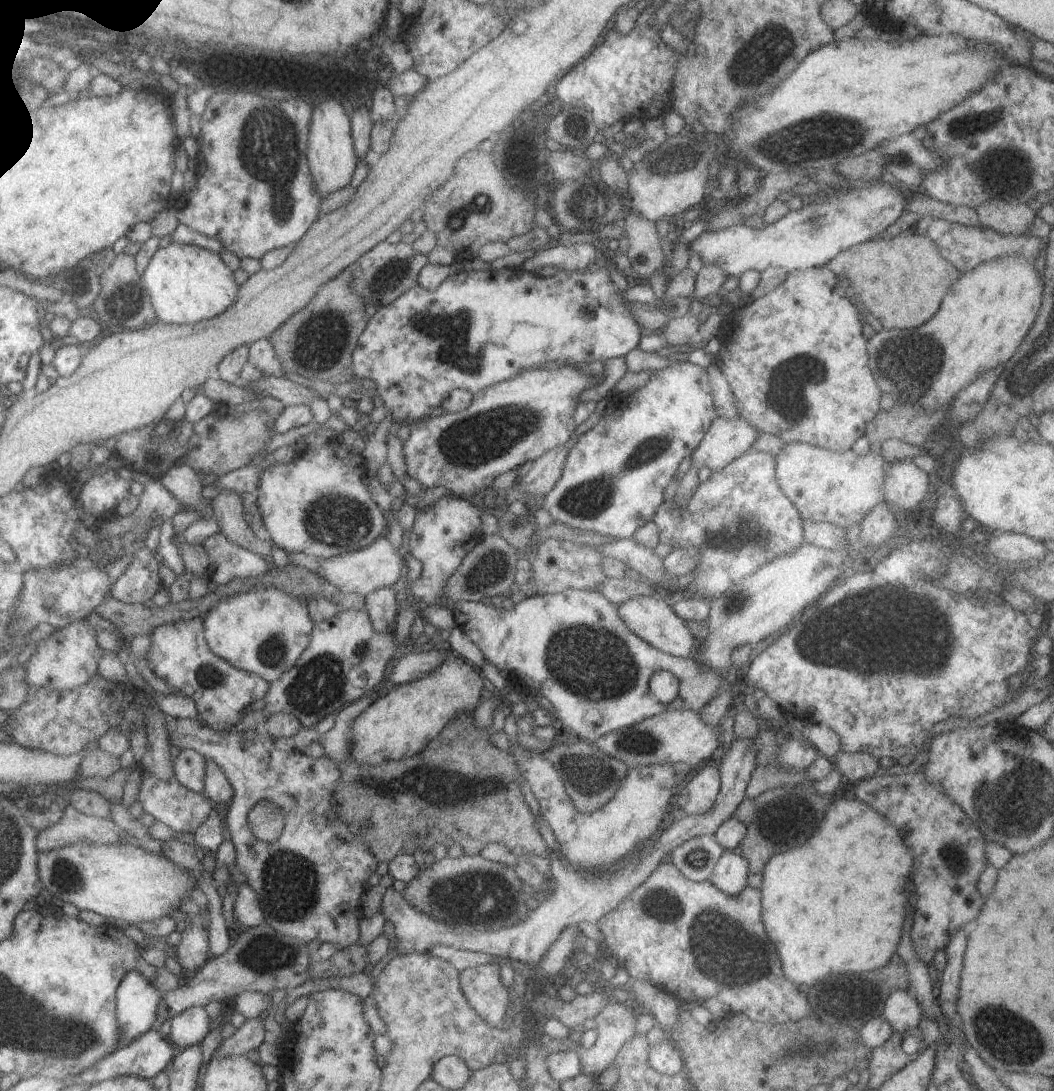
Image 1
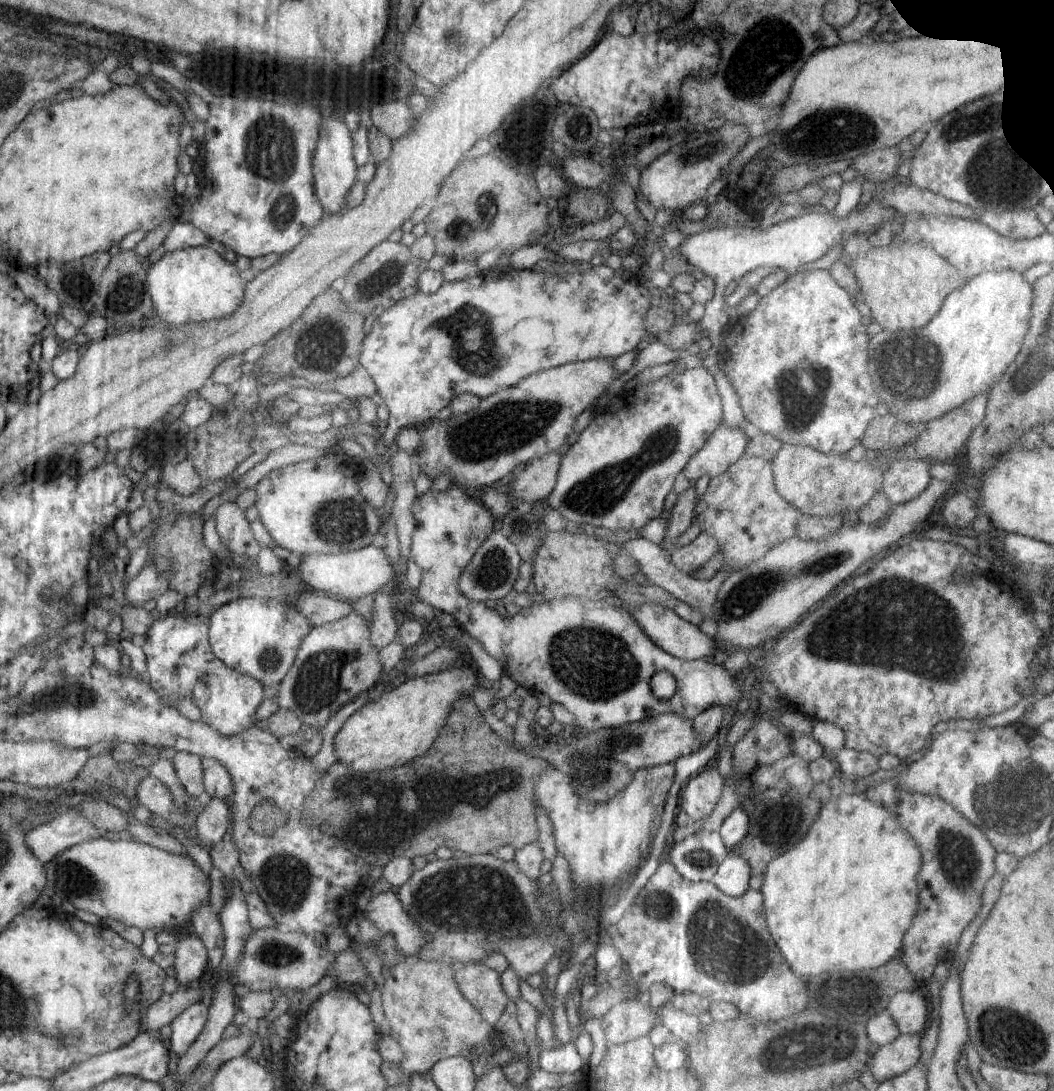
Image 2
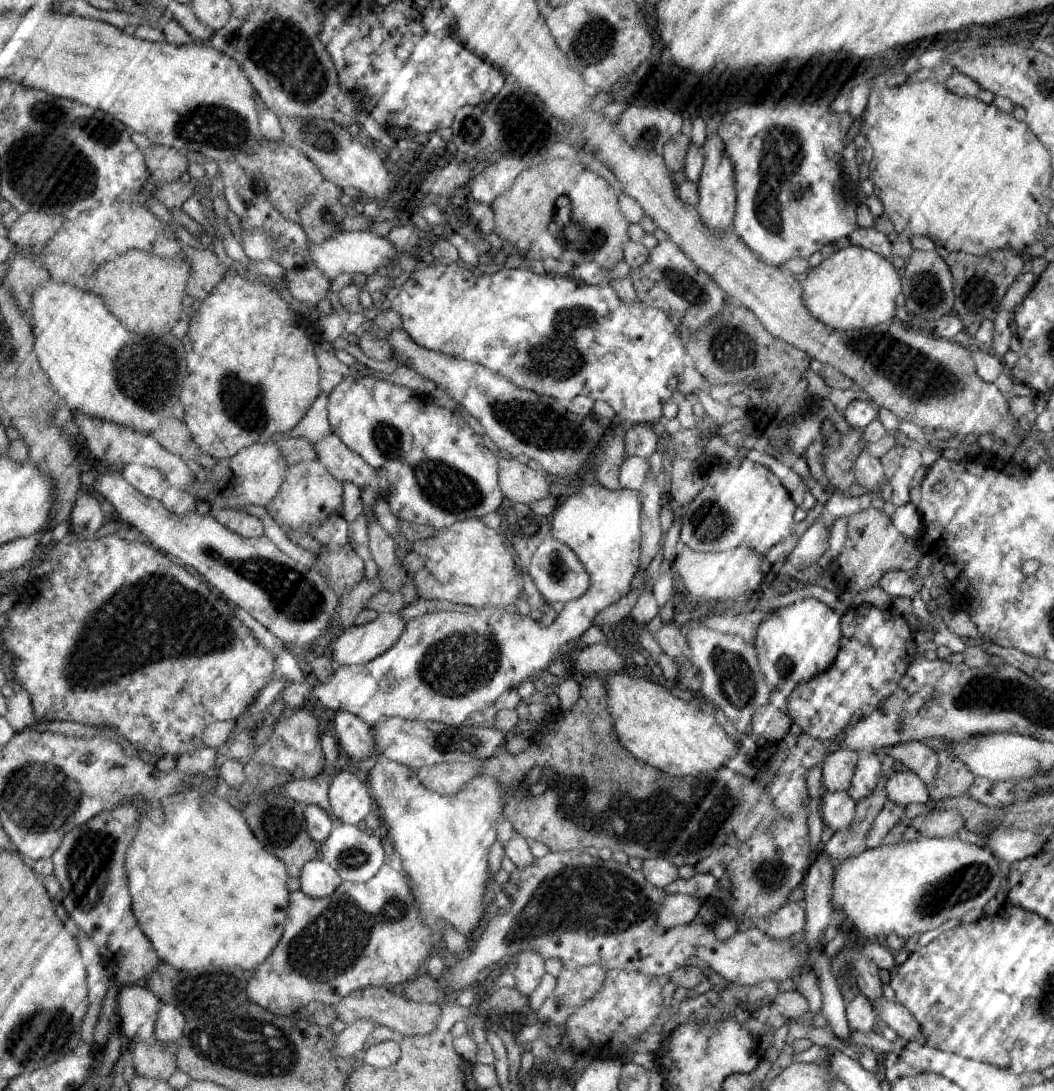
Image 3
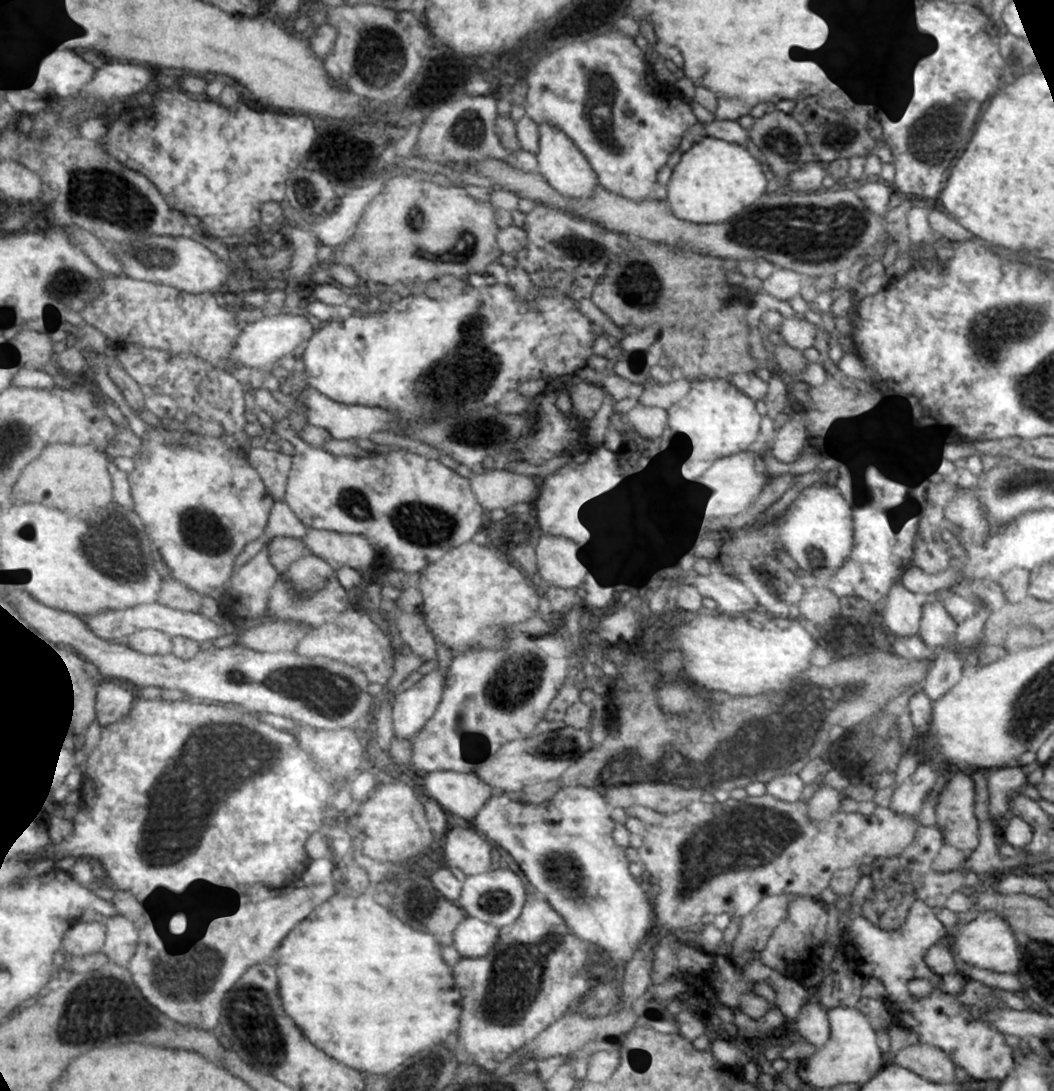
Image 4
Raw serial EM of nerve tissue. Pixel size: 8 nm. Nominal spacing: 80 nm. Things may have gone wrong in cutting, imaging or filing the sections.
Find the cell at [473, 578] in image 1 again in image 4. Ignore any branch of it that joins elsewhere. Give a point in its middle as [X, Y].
[560, 563]

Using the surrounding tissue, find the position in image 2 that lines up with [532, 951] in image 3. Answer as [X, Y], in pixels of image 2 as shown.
[521, 951]

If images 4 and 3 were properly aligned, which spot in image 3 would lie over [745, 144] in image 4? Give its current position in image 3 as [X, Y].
[890, 269]

